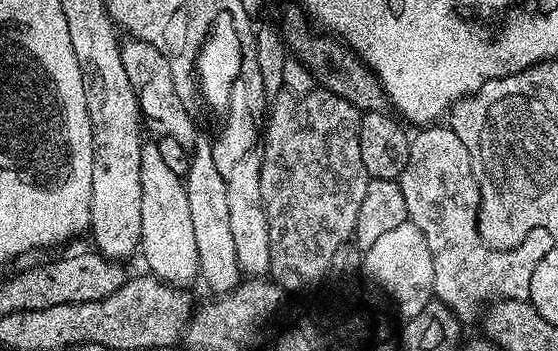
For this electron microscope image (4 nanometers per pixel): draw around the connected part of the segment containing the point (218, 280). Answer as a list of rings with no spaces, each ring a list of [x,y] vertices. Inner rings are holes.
[[[198,141],[192,147],[189,170],[183,176],[187,204],[191,211],[191,225],[195,231],[195,248],[199,252],[199,274],[214,295],[228,294],[241,285],[243,275],[235,257],[235,240],[231,236],[231,212],[227,209],[227,184],[215,168],[212,148],[208,141]]]

